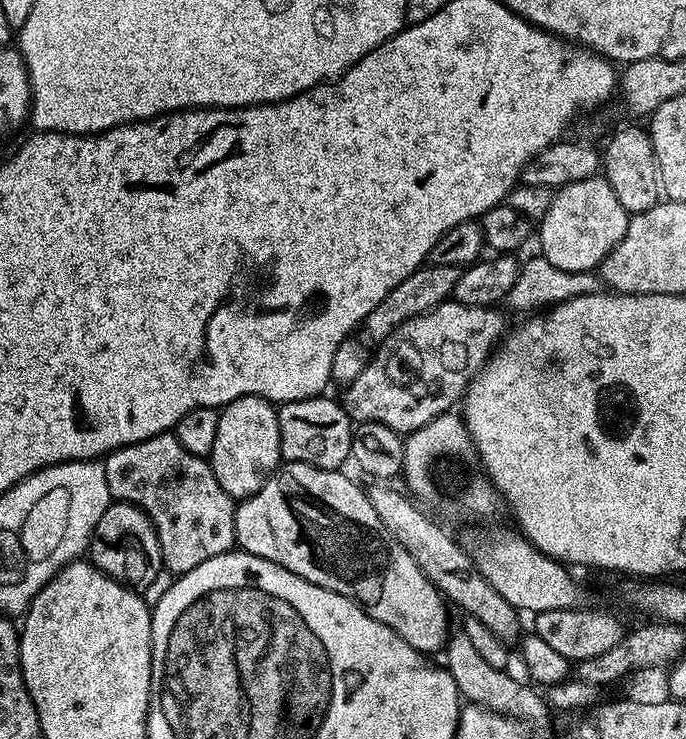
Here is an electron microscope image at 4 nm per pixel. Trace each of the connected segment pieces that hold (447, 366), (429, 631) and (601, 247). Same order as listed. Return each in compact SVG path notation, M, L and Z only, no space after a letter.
M449 298L438 307L399 324L377 347L380 349L377 352L375 349L362 374L343 389L342 403L350 419L356 424L382 422L382 426L390 426L390 430L407 434L426 426L426 422L434 418L451 413L505 335L504 316L500 310L496 306L466 306Z
M285 463L279 470L273 472L272 477L264 483L260 492L256 492L254 495L248 496L245 500L237 503L236 544L243 551L266 558L270 562L274 562L278 566L298 574L298 578L306 578L306 582L314 582L318 586L329 588L346 598L356 601L366 614L370 614L370 618L390 626L390 630L397 632L403 640L410 642L410 646L414 646L420 652L433 654L432 652L438 651L439 653L448 643L450 637L450 629L448 630L449 605L436 587L426 578L426 574L422 574L418 562L414 562L414 558L410 558L410 554L406 554L406 550L402 550L402 546L396 541L394 534L390 534L390 530L386 530L386 526L382 526L382 518L378 518L374 506L370 506L367 491L363 487L359 488L350 477L343 476L344 474L343 471L331 468L315 468L309 464Z
M597 174L582 182L570 182L565 188L555 189L550 210L546 210L546 214L538 221L539 255L548 259L550 264L559 270L591 272L599 269L601 262L610 254L610 250L614 250L614 246L622 242L629 219L629 212L624 209L622 202L618 202L614 190L610 190L610 182L605 180L603 175Z

